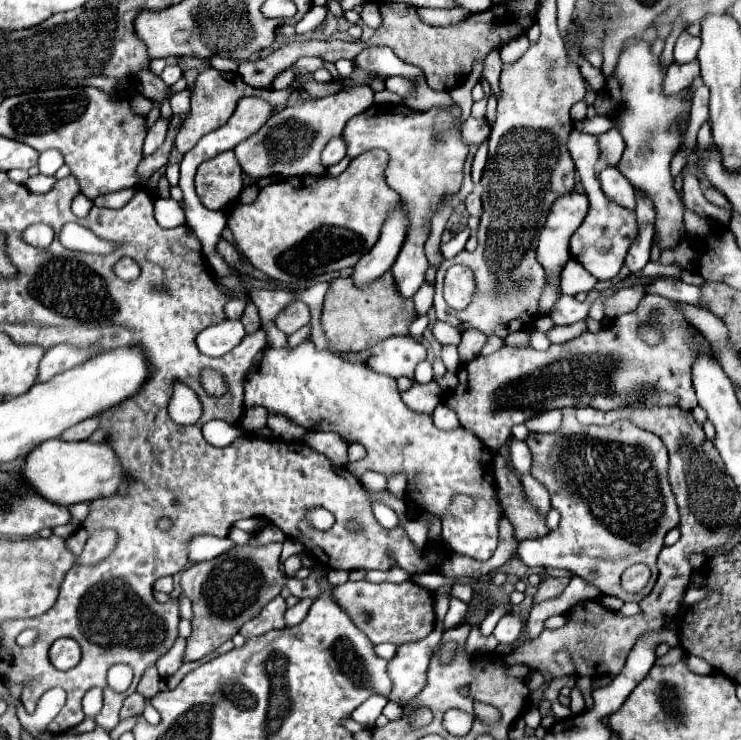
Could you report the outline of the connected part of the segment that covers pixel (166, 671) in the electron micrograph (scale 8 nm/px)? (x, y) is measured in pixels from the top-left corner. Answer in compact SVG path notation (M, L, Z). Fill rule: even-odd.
M178 636L176 642L174 642L174 646L166 654L162 654L158 658L156 666L158 666L158 672L160 672L162 678L172 676L182 666L182 650L184 650L184 646L186 646L186 640L182 636Z

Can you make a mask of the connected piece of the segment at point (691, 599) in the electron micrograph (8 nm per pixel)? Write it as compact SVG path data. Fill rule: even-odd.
M688 588L686 594L684 594L683 605L690 607L694 603L700 602L702 598L706 598L706 596L708 596L708 590L706 590L706 588L700 588L700 590L696 590L696 588Z

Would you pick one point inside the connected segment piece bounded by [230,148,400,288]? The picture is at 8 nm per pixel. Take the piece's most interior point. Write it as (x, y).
(296, 227)

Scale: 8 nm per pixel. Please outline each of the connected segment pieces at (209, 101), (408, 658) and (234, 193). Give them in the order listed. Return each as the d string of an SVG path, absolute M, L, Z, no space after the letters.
M206 68L194 80L194 88L192 88L192 96L190 96L190 112L188 112L188 116L182 120L182 124L178 128L174 146L182 154L192 150L204 134L208 134L208 132L212 132L212 130L216 130L216 128L226 124L226 120L232 116L232 112L236 108L236 102L240 98L244 98L244 96L260 96L264 100L270 100L278 108L278 106L284 106L286 100L290 98L290 94L296 92L296 90L302 90L302 82L298 77L284 90L268 90L268 88L252 88L252 86L248 86L238 76L238 72L220 72L220 70L214 70L214 68Z
M434 630L416 644L398 646L396 656L388 662L388 672L394 684L390 694L392 702L406 706L422 692L426 684L428 664L436 646L440 644L440 636L442 632Z
M222 152L202 162L194 184L202 204L208 204L210 210L232 206L242 190L242 170L234 160L234 152Z

